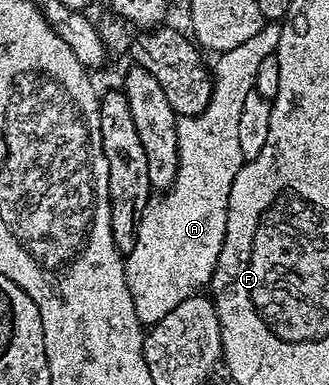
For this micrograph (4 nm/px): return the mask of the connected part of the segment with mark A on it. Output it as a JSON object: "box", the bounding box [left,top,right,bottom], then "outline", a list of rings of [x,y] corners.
{"box":[125,32,281,328],"outline":[[[259,32],[237,48],[220,53],[217,58],[219,63],[213,66],[214,82],[208,106],[194,118],[178,119],[176,128],[179,167],[175,182],[162,195],[163,203],[160,206],[152,205],[146,215],[140,218],[135,246],[125,256],[125,276],[129,296],[133,296],[133,312],[137,312],[137,320],[144,328],[156,326],[158,322],[165,320],[165,316],[169,316],[169,312],[173,312],[177,304],[202,291],[210,283],[225,240],[229,188],[233,188],[233,180],[245,161],[241,156],[237,132],[237,124],[241,124],[241,107],[245,105],[245,96],[256,89],[255,81],[258,80],[263,65],[274,55],[280,40],[281,32]]]}

